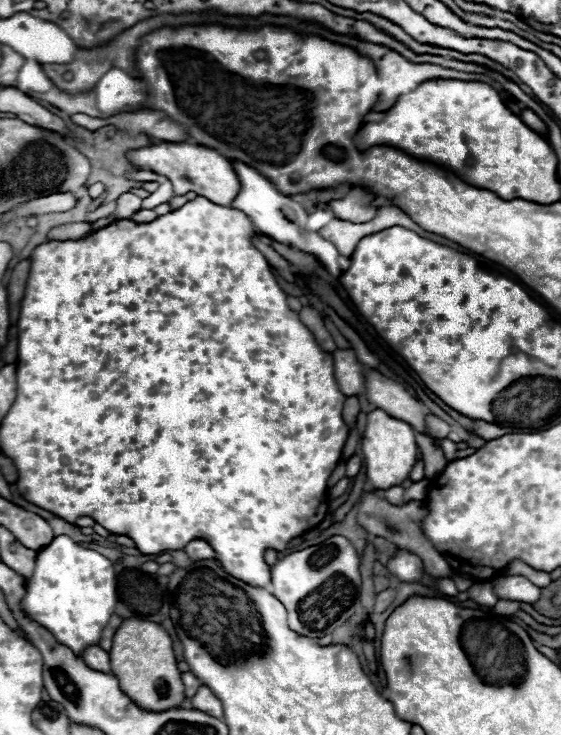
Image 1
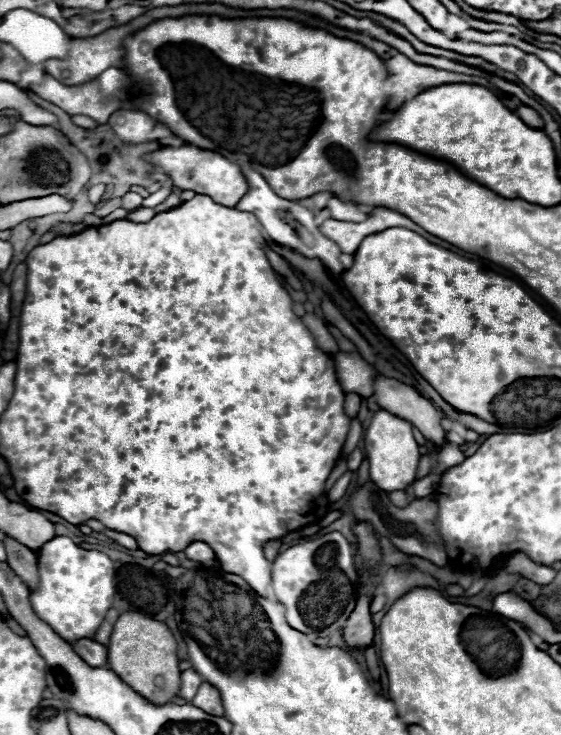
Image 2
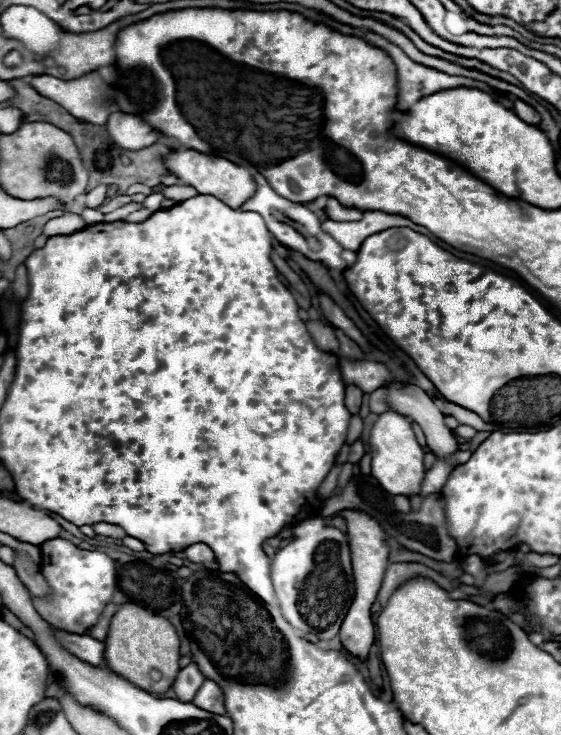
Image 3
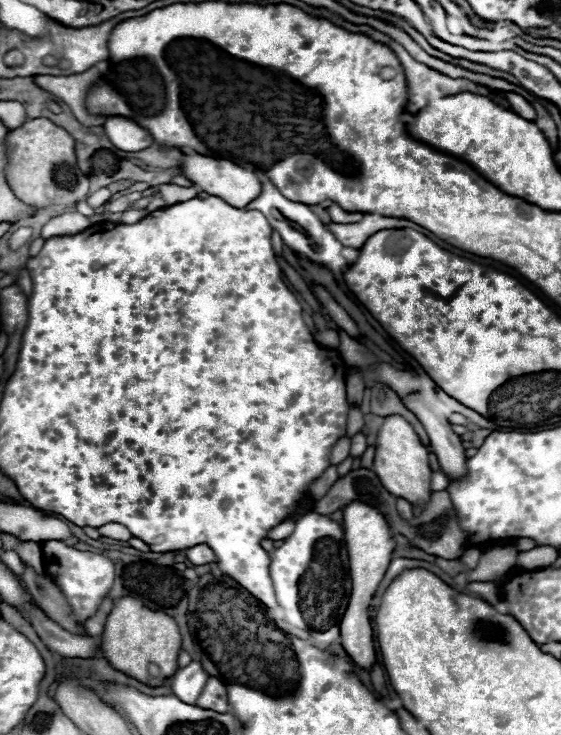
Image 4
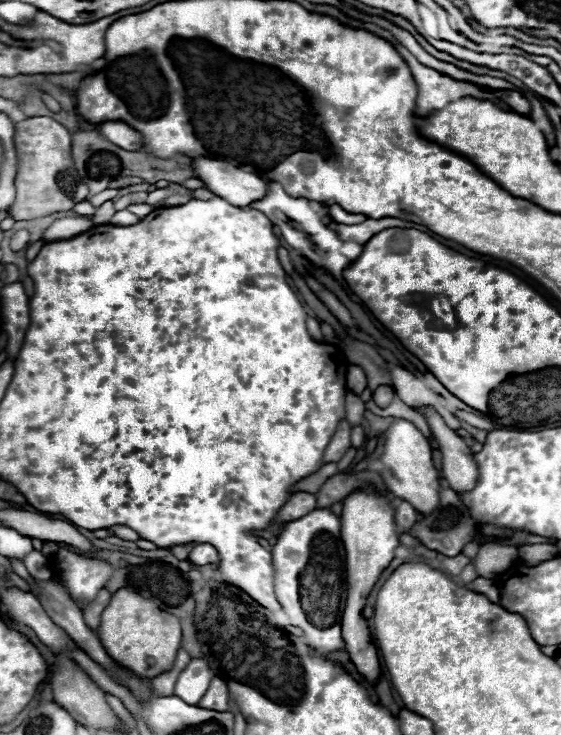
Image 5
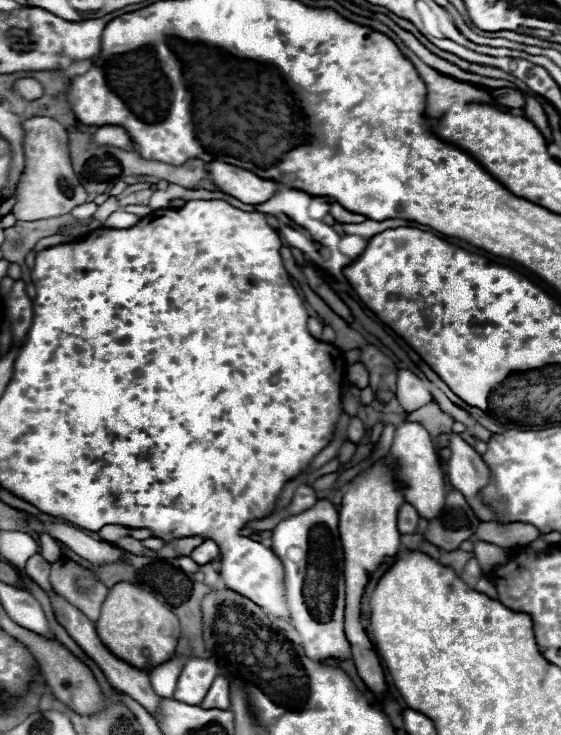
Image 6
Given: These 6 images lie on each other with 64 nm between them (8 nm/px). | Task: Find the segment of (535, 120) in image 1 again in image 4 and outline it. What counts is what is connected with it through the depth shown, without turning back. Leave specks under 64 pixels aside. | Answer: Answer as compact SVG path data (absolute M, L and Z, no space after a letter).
M504 92L504 98L510 102L512 110L514 110L516 114L520 114L522 118L526 118L526 120L534 120L534 118L536 118L534 108L532 108L530 102L524 100L520 94L516 94L516 92Z

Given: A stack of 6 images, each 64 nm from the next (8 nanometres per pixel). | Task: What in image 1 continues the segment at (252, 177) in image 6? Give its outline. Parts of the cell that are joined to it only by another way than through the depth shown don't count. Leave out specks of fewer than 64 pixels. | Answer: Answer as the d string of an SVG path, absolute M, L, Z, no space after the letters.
M158 142L150 148L140 148L130 152L128 158L136 166L148 166L152 172L166 176L172 182L176 196L182 196L186 192L196 192L198 196L206 196L214 204L230 206L240 192L240 180L236 176L232 162L228 158L222 158L222 154L218 154L216 150L210 150L198 144Z

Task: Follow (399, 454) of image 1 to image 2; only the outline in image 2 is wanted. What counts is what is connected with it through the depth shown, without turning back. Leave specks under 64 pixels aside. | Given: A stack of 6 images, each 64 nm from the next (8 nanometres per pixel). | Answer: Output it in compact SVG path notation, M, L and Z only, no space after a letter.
M378 410L366 430L364 448L366 448L366 458L370 462L370 478L376 482L378 488L386 492L396 492L396 490L406 490L416 482L420 446L414 440L412 424L408 420L402 420L386 410Z

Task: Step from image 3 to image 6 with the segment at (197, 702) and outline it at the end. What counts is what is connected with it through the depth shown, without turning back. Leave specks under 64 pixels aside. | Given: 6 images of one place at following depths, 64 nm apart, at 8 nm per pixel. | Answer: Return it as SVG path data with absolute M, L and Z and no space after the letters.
M218 676L212 682L212 686L210 686L206 698L200 702L200 706L206 706L206 708L214 706L220 710L228 710L230 708L230 682L224 676Z

